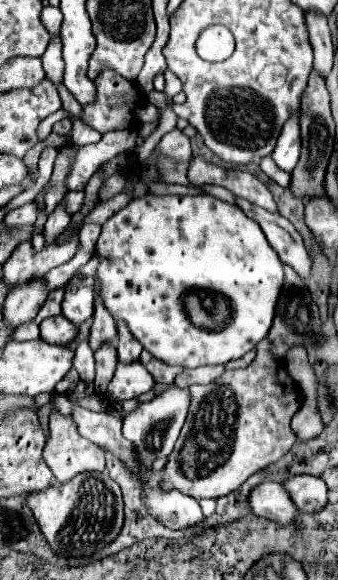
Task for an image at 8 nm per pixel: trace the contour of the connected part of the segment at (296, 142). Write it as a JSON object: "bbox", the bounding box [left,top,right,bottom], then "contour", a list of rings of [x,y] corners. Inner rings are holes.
{"bbox":[272,114,300,172],"contour":[[[298,114],[290,118],[276,142],[276,148],[272,152],[272,160],[276,166],[284,172],[292,172],[300,156],[300,124],[298,124]]]}

